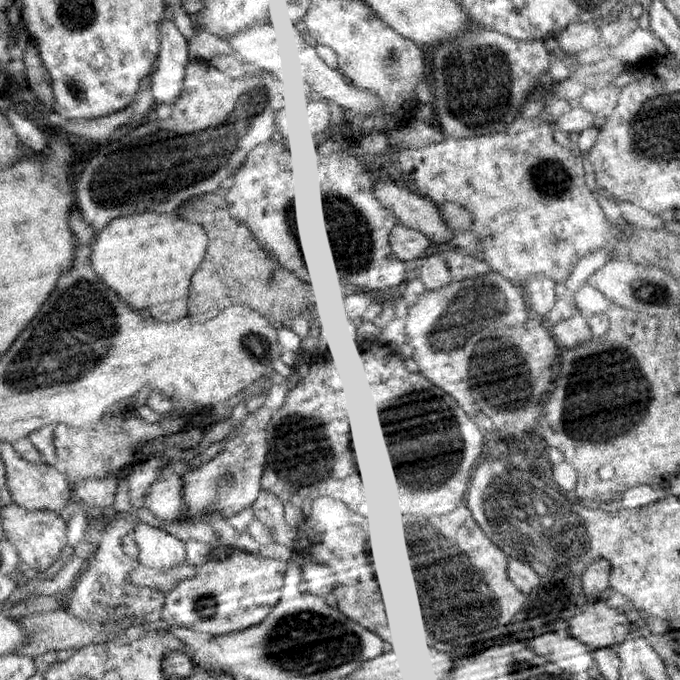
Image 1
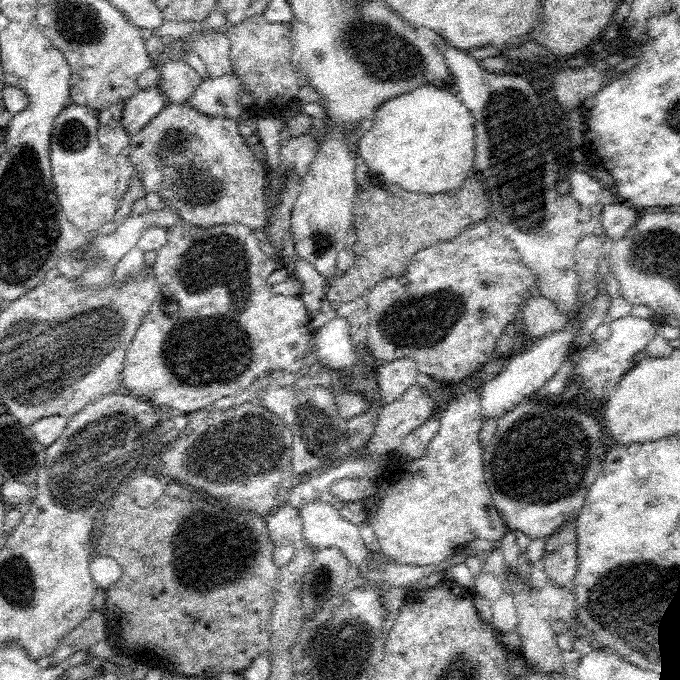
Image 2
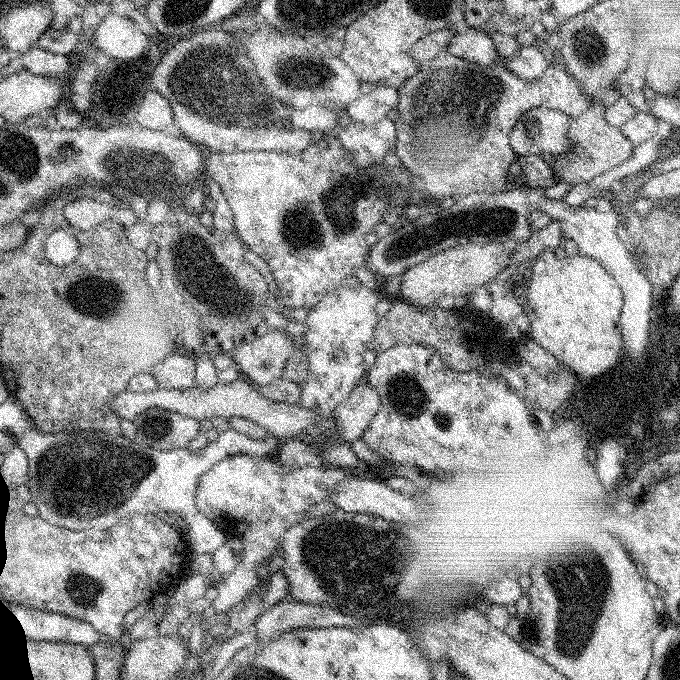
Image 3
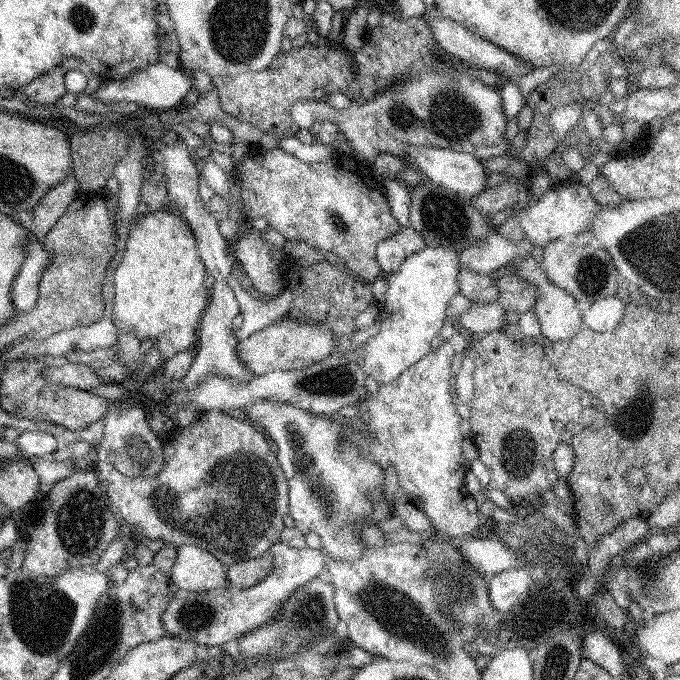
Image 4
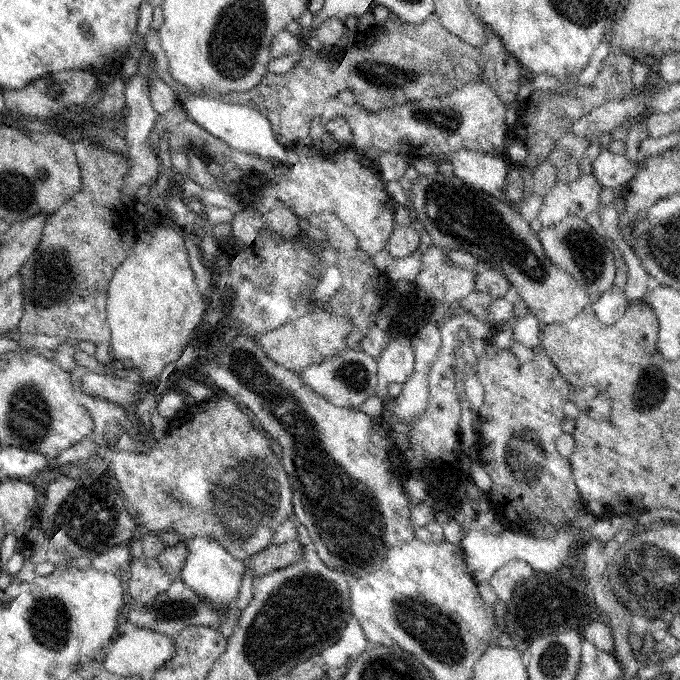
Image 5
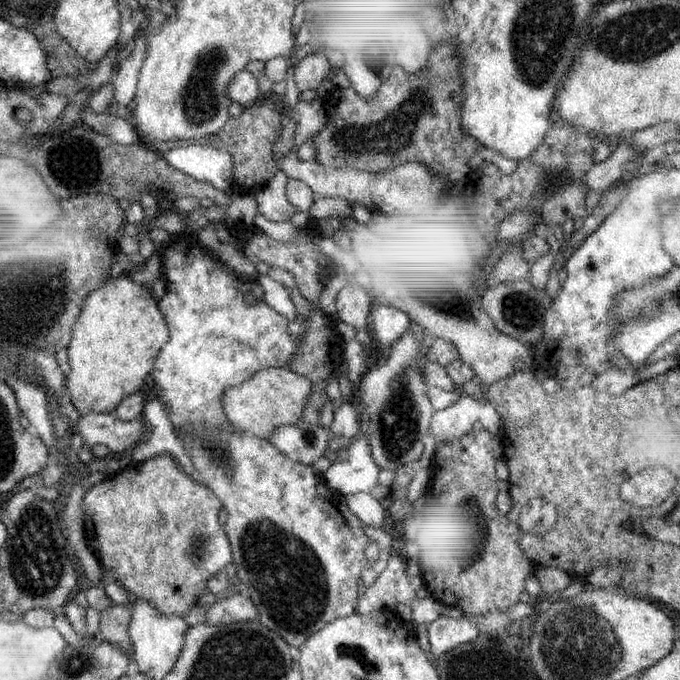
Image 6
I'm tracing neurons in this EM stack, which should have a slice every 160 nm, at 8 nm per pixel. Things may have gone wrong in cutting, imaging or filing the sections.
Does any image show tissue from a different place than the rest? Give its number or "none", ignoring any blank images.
none

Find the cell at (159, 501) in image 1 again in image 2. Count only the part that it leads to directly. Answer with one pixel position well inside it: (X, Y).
(217, 97)

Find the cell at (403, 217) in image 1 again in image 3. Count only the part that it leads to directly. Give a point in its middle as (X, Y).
(285, 419)

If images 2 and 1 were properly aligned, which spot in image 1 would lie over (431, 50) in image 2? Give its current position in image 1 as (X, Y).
(59, 276)

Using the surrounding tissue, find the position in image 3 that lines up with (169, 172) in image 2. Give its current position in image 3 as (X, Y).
(439, 107)

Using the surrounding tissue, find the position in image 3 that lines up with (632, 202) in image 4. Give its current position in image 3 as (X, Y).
(144, 511)

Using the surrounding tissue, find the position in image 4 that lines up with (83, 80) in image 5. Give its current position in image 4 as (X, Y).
(89, 70)

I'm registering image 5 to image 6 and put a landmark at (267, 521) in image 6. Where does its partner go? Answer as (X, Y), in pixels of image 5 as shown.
(324, 464)

